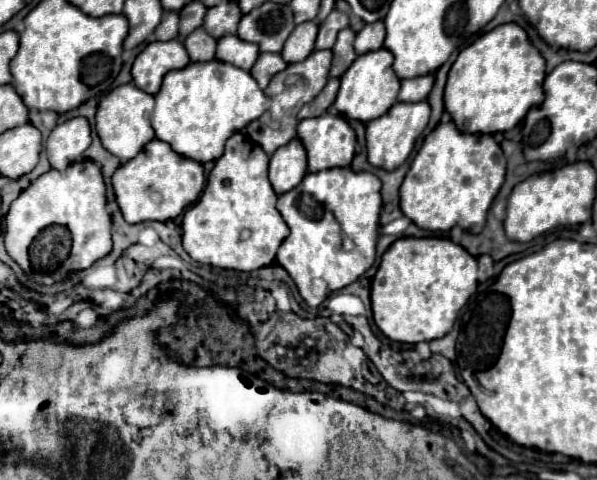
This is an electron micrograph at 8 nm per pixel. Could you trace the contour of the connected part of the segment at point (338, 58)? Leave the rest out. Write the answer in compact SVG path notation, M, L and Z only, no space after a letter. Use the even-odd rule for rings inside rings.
M345 28L339 32L337 36L337 42L333 46L333 66L331 66L331 76L335 78L341 78L349 64L353 64L353 60L357 58L355 50L353 50L353 38L355 38L355 32L351 28Z

